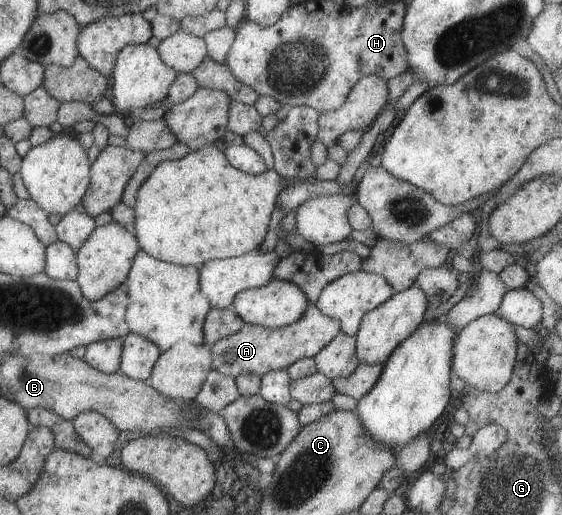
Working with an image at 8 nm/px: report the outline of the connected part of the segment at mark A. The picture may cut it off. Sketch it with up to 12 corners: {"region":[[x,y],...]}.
{"region":[[309,304],[278,328],[244,324],[210,344],[234,378],[313,358],[340,332]]}

